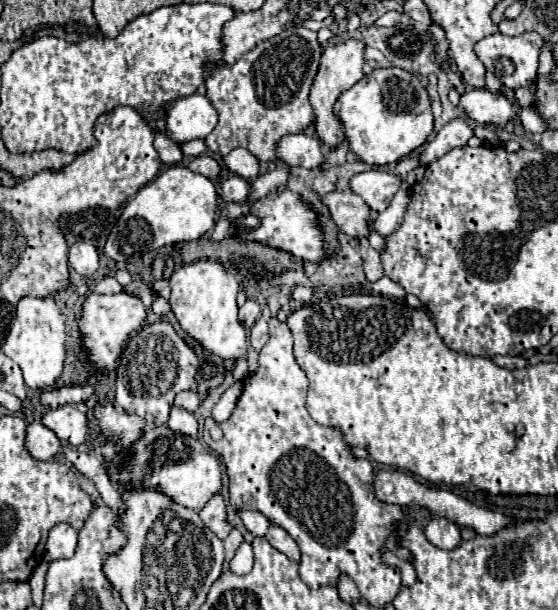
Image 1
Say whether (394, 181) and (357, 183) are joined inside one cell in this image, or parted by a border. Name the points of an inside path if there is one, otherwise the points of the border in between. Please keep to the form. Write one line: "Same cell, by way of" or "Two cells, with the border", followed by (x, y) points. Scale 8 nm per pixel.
Same cell, by way of (378, 182)

